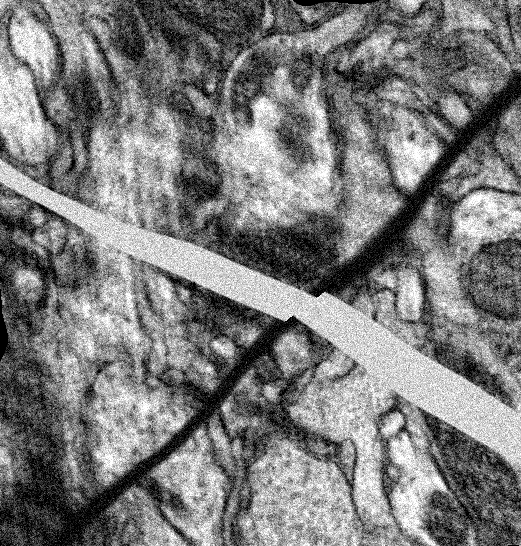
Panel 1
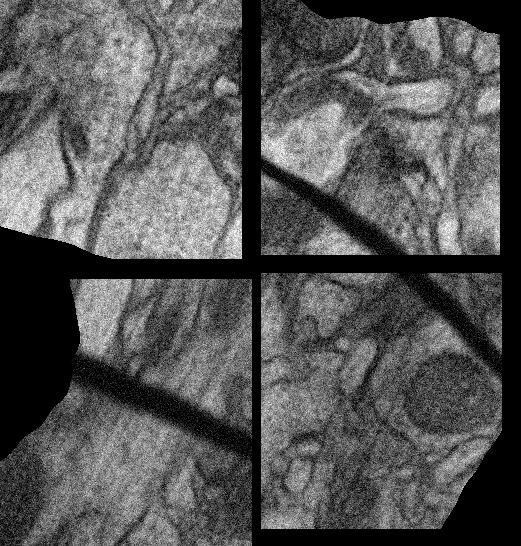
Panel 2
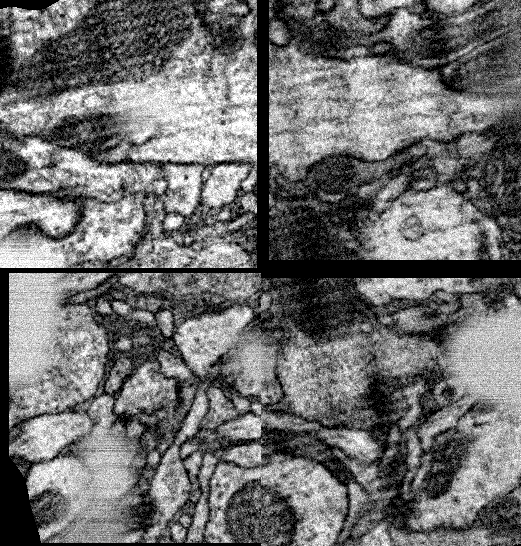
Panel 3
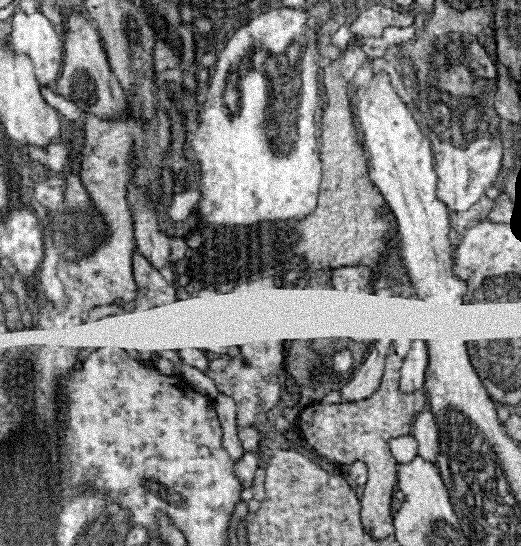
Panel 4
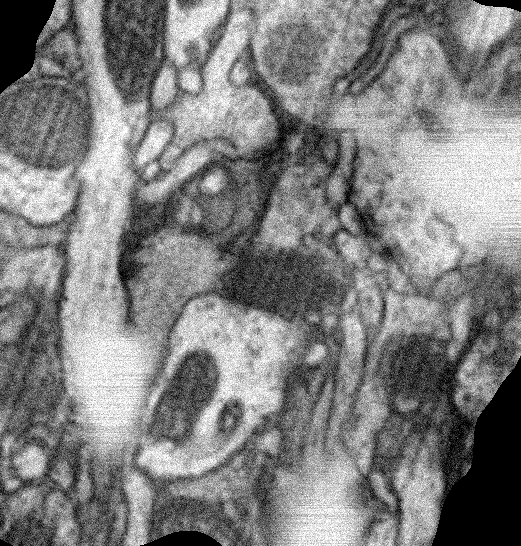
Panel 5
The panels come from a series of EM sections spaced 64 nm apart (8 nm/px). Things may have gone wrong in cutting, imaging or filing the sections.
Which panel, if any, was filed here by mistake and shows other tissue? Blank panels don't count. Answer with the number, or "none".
none

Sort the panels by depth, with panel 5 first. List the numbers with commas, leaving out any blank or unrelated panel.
5, 4, 1, 2, 3

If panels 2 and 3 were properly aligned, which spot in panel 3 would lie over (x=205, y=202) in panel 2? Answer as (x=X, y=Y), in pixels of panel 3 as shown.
(x=72, y=377)

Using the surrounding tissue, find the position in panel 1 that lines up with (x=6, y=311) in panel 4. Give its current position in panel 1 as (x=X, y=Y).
(x=11, y=349)

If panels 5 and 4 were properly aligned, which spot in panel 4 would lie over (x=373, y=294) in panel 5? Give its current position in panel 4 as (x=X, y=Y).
(x=147, y=281)

